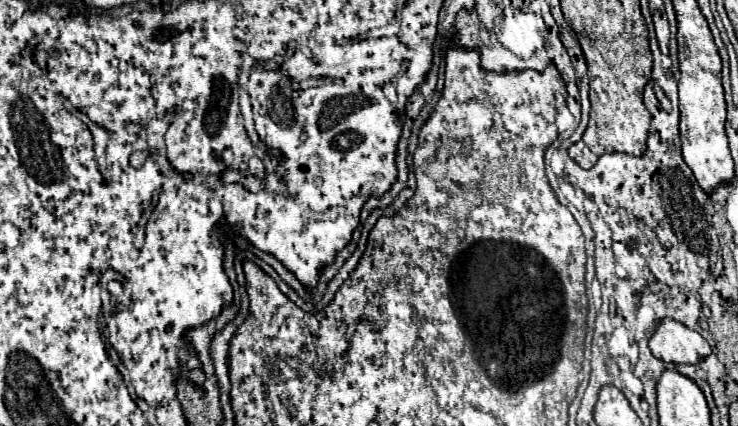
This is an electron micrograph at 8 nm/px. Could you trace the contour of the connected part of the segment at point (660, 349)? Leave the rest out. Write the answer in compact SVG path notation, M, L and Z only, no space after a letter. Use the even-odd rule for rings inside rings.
M662 320L650 338L650 350L656 358L672 364L698 364L712 348L694 330L676 320Z

